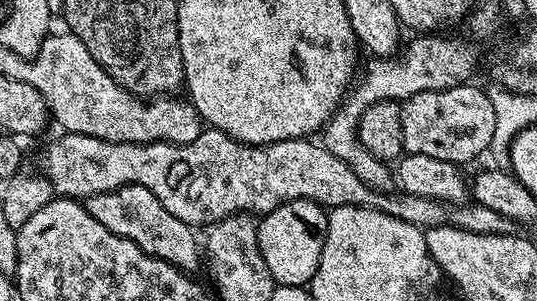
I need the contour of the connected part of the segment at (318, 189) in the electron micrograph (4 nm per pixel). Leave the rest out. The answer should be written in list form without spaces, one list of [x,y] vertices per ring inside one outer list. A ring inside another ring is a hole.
[[[206,127],[195,142],[186,144],[115,144],[87,134],[65,132],[46,146],[41,168],[54,193],[61,198],[88,198],[116,192],[128,184],[143,186],[151,190],[179,222],[194,230],[200,229],[200,224],[208,226],[237,212],[264,214],[287,202],[310,200],[326,210],[339,206],[379,210],[422,230],[449,224],[471,234],[512,236],[515,232],[511,218],[503,218],[503,214],[495,214],[495,210],[487,210],[487,206],[472,202],[444,204],[400,190],[377,192],[367,186],[343,158],[335,158],[331,150],[309,138],[266,145],[244,144],[217,128]]]

